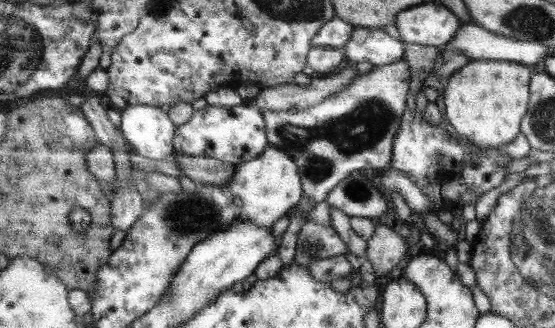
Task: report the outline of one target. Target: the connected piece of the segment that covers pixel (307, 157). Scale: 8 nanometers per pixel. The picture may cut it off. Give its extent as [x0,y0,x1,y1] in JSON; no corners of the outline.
[263,57,411,204]

